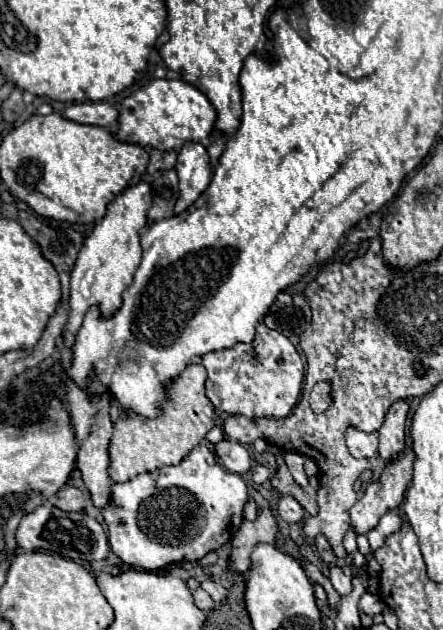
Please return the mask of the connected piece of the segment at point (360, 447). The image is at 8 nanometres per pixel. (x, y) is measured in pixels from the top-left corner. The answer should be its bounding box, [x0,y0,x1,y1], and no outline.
[345,427,377,457]

